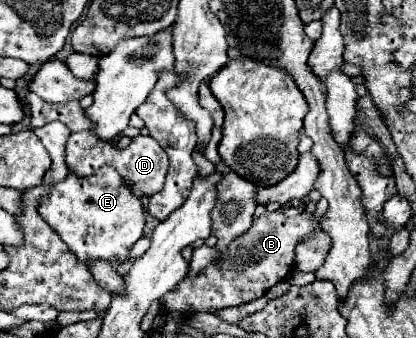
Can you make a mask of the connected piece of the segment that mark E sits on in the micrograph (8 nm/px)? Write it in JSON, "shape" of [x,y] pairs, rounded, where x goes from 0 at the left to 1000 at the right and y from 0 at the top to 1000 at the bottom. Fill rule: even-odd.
{"shape":[[[245,491],[216,521],[188,521],[178,509],[163,509],[163,521],[149,538],[130,544],[120,556],[120,568],[96,586],[91,633],[115,657],[120,675],[130,675],[130,686],[154,710],[154,722],[197,775],[236,769],[236,763],[250,763],[260,775],[269,763],[279,763],[284,775],[293,775],[308,757],[308,740],[317,734],[317,722],[341,704],[341,680],[346,680],[346,657],[351,657],[351,621],[346,621],[341,592],[317,580],[313,556],[303,556],[288,515],[264,491]]]}

